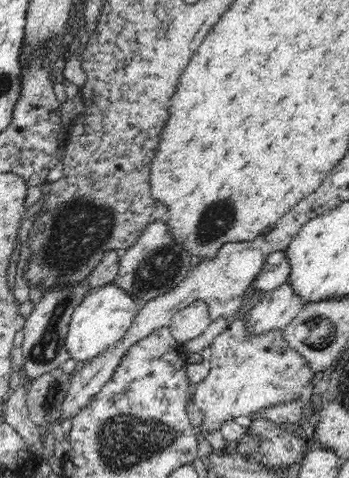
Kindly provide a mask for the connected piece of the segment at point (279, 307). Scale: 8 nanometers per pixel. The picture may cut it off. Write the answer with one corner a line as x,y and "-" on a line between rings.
284,282
266,291
262,301
248,311
250,332
265,332
271,329
284,329
303,308
304,298
292,288
292,283

